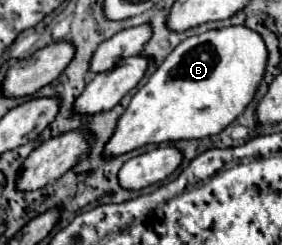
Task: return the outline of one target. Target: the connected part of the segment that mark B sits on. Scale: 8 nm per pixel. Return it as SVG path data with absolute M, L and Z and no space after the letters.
M223 27L187 37L133 95L129 107L119 117L111 141L103 149L103 157L119 157L151 143L203 139L221 133L253 99L265 75L265 63L265 43L247 27Z

